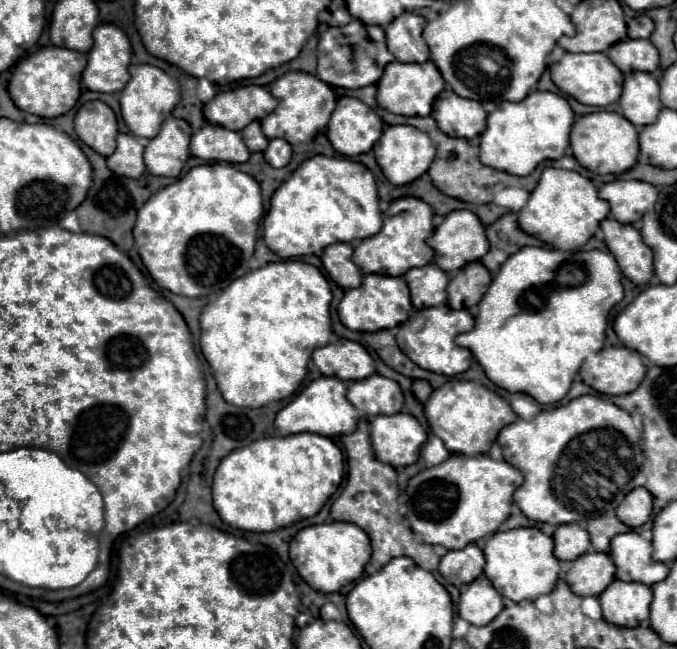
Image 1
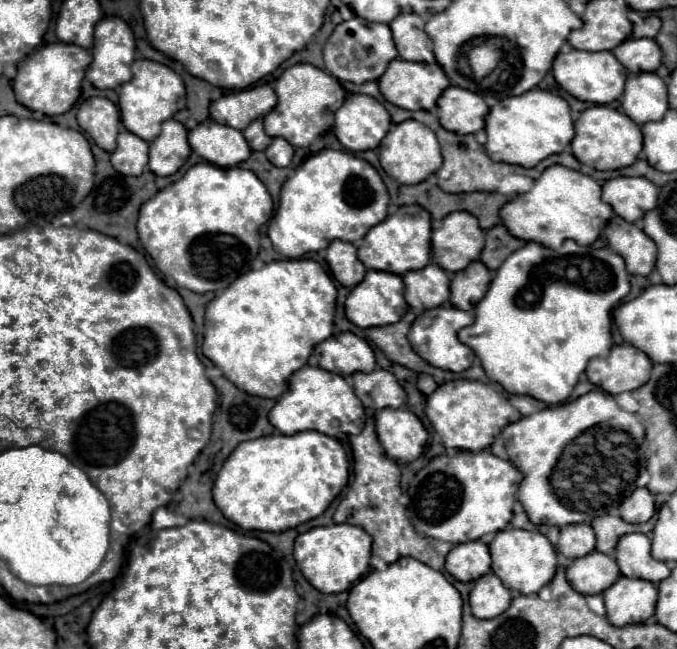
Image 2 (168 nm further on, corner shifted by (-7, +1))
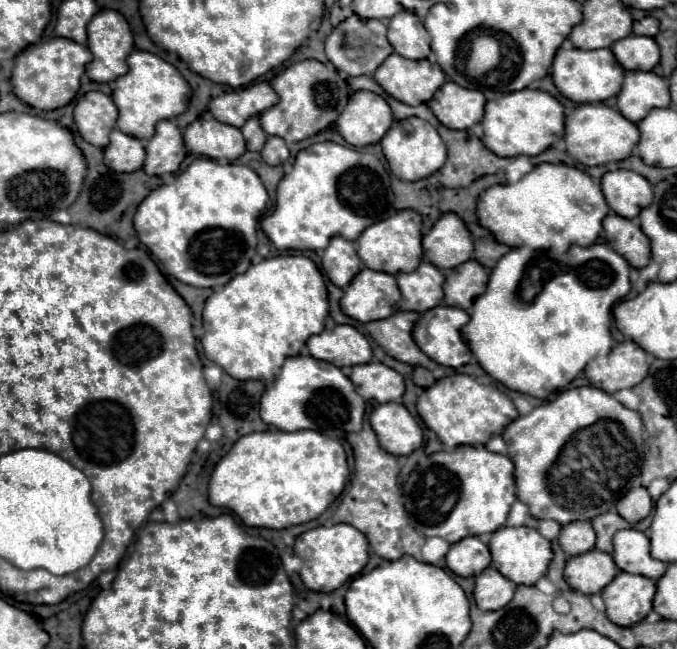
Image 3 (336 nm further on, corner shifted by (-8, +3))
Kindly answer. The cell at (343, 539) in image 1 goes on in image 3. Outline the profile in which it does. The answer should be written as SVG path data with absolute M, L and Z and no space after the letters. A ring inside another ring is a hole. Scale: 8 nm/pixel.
M340 523L332 527L316 527L302 533L294 543L294 553L306 565L300 569L300 577L304 585L312 591L330 593L342 587L352 577L360 575L360 571L368 561L368 541L364 539L364 533L356 531L356 527Z

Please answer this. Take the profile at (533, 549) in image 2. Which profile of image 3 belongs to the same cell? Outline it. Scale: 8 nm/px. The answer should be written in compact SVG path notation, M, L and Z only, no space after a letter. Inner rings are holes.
M500 527L490 541L492 551L492 565L500 571L506 579L512 579L516 585L536 585L540 577L548 573L548 565L552 561L552 547L550 541L544 539L532 527Z

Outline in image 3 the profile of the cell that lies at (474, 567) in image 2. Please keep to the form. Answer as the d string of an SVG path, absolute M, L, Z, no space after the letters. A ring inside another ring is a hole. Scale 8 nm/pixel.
M466 537L460 543L450 545L446 553L446 567L460 577L480 575L490 565L490 551L478 537Z

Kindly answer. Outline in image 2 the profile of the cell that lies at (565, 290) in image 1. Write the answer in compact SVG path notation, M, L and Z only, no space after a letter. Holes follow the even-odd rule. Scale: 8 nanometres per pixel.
M527 243L521 249L517 249L515 253L511 253L511 257L507 257L507 261L495 271L495 277L489 285L487 295L477 303L475 307L475 323L469 327L463 327L459 331L459 341L463 341L465 345L469 345L475 355L481 359L481 365L487 373L487 377L491 381L497 381L505 387L507 393L517 393L517 395L529 395L535 397L543 403L555 405L555 403L563 403L573 387L579 381L579 375L585 371L587 361L591 357L607 357L609 349L611 349L611 309L629 293L629 273L623 265L623 257L619 257L617 253L613 253L609 247L603 249L591 249L591 247L583 247L583 253L575 253L575 255L557 255L551 249L541 247L539 243Z

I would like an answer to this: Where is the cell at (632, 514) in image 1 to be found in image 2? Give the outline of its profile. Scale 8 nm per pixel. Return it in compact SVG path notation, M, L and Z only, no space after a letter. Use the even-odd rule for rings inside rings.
M635 489L635 493L623 501L619 511L627 523L645 523L655 515L655 497L649 489Z

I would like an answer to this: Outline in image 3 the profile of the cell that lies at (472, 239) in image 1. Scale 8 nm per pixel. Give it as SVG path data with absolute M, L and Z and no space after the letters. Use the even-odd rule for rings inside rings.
M444 213L422 239L424 261L438 269L452 269L466 263L474 253L472 235L464 219L456 213Z

